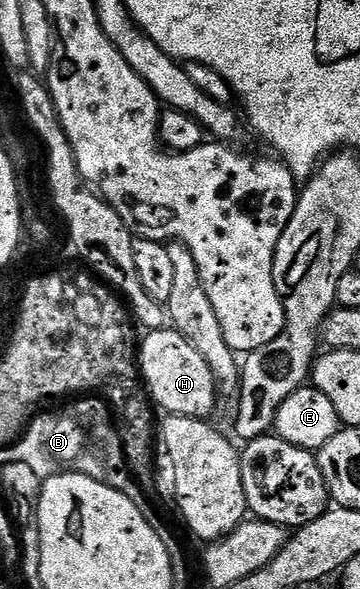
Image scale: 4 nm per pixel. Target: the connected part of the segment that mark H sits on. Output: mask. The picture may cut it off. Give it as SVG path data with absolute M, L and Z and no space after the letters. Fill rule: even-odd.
M174 328L153 330L146 337L138 347L137 357L150 401L158 409L160 406L167 410L163 412L168 415L210 419L215 410L217 383L205 356L201 356L201 352L197 352L197 348L193 348L193 344Z

